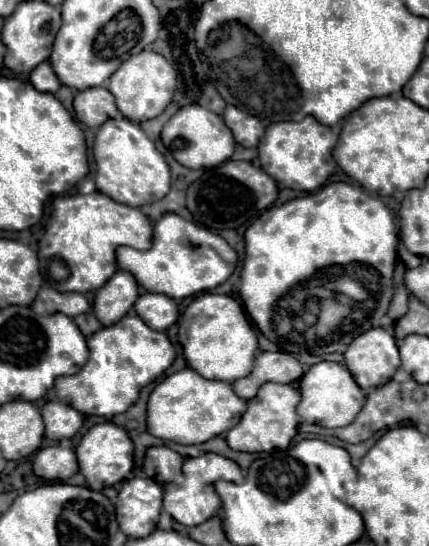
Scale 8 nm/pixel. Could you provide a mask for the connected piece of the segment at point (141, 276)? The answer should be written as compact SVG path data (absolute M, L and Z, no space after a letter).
M166 213L154 225L154 243L148 251L132 247L116 249L118 267L130 271L138 285L152 293L164 293L172 299L184 299L200 291L212 291L222 285L236 269L236 251L220 237L198 227L176 213Z

